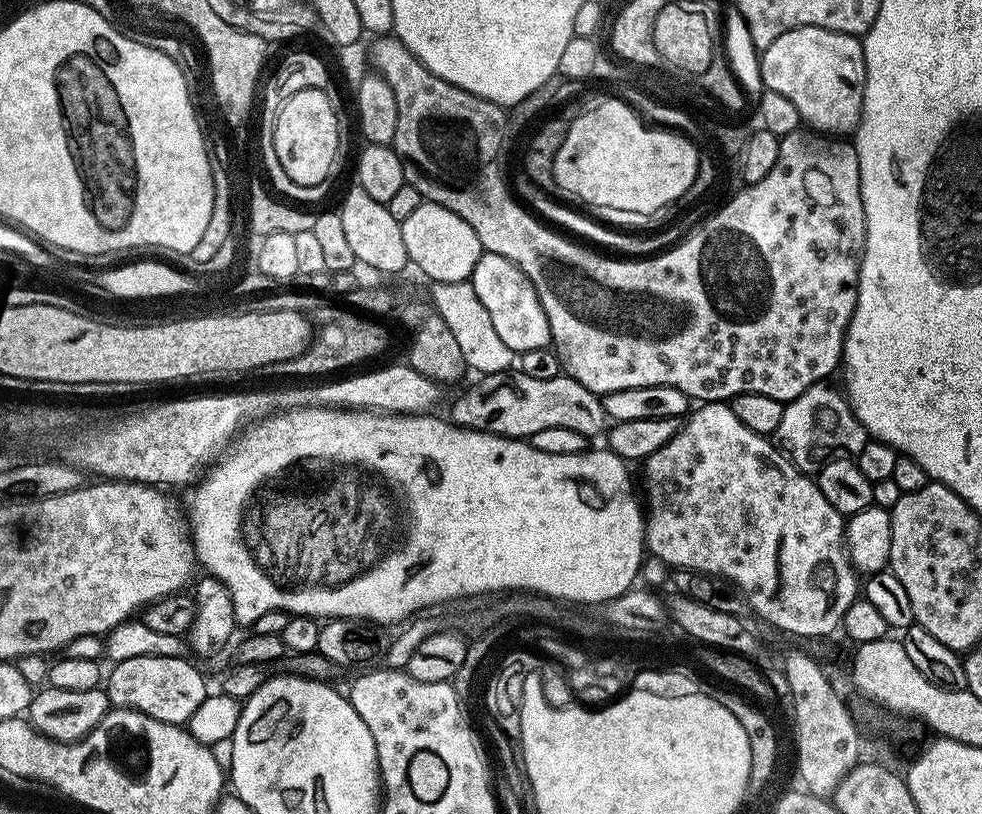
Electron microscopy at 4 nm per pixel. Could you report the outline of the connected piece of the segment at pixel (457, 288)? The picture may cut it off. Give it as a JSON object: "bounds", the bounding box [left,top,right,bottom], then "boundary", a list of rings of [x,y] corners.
{"bounds":[431,281,516,375],"boundary":[[[471,281],[462,283],[438,283],[431,285],[431,303],[437,312],[442,314],[443,320],[457,339],[458,346],[462,349],[462,356],[465,358],[469,369],[477,375],[488,375],[490,373],[500,373],[509,371],[516,362],[514,353],[502,338],[495,333],[494,322],[491,321],[490,313],[478,300],[474,292]]]}

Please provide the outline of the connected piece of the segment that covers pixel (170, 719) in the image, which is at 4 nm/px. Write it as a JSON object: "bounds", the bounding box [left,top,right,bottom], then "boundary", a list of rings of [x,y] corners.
{"bounds":[106,656,210,725],"boundary":[[[139,656],[126,658],[126,662],[115,662],[106,676],[108,702],[112,708],[136,708],[158,722],[187,725],[191,716],[204,699],[210,695],[210,688],[204,676],[184,656]]]}

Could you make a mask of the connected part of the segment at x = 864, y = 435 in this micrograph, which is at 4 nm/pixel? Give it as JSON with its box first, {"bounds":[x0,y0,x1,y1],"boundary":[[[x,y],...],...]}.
{"bounds":[774,382,870,474],"boundary":[[[828,382],[815,384],[798,394],[798,398],[787,401],[782,422],[774,434],[776,447],[800,472],[815,474],[828,460],[855,458],[870,439],[868,431],[852,413],[847,395],[839,387],[830,385]]]}

